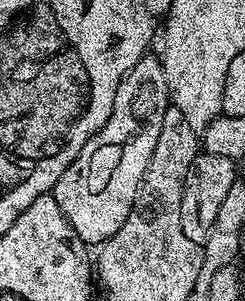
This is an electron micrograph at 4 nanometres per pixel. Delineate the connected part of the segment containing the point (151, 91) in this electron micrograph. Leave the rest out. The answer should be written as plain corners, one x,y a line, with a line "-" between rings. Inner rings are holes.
144,55
125,75
125,79
121,79
109,119
87,140
85,147
81,147
77,159
73,159
65,175
61,175
55,184
53,196
57,199
57,207
61,207
61,215
69,219
71,229
77,233
84,246
98,247
114,233
121,231
121,223
129,219
129,211
141,187
141,179
153,155
153,147
157,147
157,135
161,135
161,119
165,119
171,96
165,83
163,62
158,56
151,56

